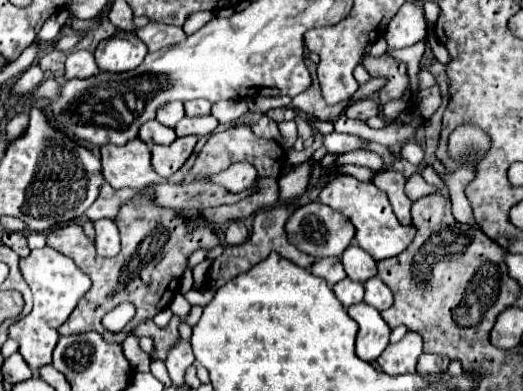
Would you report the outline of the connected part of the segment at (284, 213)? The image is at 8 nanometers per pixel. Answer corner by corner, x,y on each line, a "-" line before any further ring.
276,203
274,207
268,207
268,209
258,211
256,217
254,217
252,233
250,233
248,241
244,241
242,245
236,245
236,247
230,247
230,245
224,247
224,253
222,253
222,255
214,261
214,265
212,265
212,273
208,275
208,283
202,285
198,291
192,291
192,289
190,289
188,293
184,293
184,297
188,299
188,303
190,303
190,305
202,305
202,307
208,305
208,301
212,301
214,293
216,293
224,283
228,283
230,279
234,279
236,275
240,275
240,273
244,273
244,271
250,271
254,265
258,265
260,261
264,261
272,251
276,251
278,255
282,255
282,257
294,261
296,265
300,265
300,267
304,267
304,269
310,269
316,259
314,259
312,255
300,253
300,251
294,249
294,245
288,243
288,239
286,239
284,223
288,221
288,217
290,217
292,211
294,211
294,205
292,205
292,203

